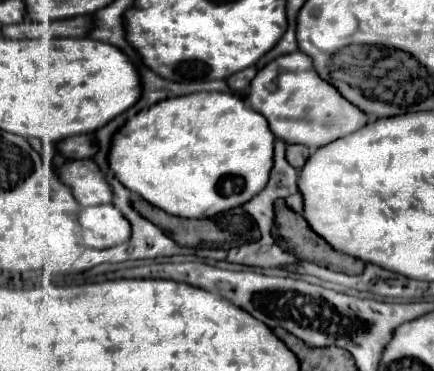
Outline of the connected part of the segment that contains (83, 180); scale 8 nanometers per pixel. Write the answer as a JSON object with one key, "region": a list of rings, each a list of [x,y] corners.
{"region":[[[68,160],[56,174],[72,190],[80,206],[108,204],[112,200],[112,190],[94,160]]]}

